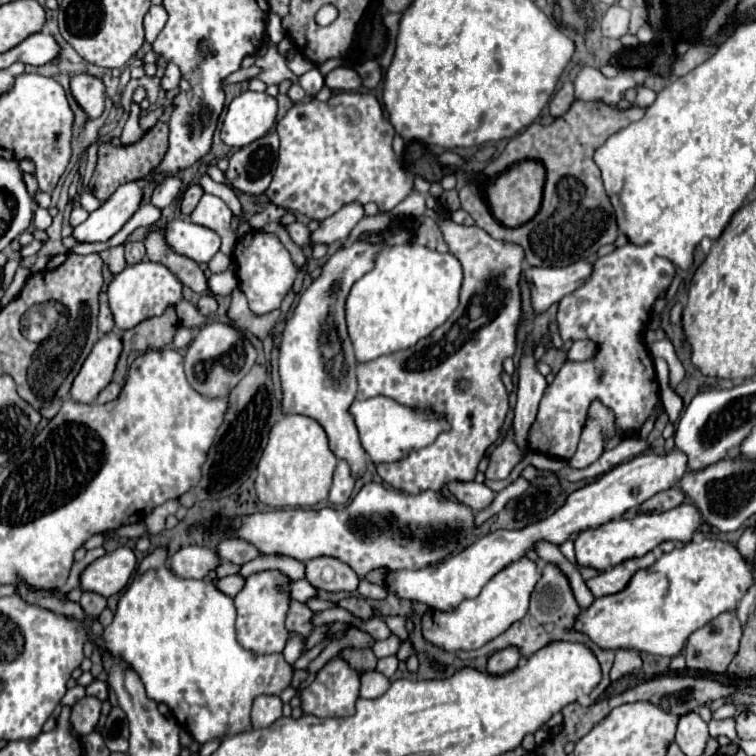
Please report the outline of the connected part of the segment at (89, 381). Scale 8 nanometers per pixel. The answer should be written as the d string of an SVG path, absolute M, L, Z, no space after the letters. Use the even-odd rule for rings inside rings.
M117 330L101 334L101 338L95 342L91 354L83 362L71 386L71 398L75 402L83 404L95 402L97 394L111 382L121 350L123 350L123 340Z

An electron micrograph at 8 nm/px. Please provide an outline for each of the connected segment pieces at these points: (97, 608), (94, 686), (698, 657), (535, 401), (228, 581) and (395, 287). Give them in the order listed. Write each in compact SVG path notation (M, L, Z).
M83 592L79 604L83 606L83 610L85 610L89 616L99 616L101 610L107 606L107 600L105 600L101 594L95 594L95 592Z
M95 680L95 682L91 682L91 684L87 686L87 694L99 698L101 702L105 702L105 700L109 700L109 686L107 686L107 682Z
M721 614L703 628L695 630L685 646L687 668L695 672L723 674L737 654L741 626L735 614Z
M527 352L521 358L519 384L517 384L517 406L515 406L515 420L513 420L515 444L521 448L523 454L527 454L527 434L531 426L535 424L535 414L537 414L545 388L547 388L547 380L535 370L533 352Z
M235 574L235 576L225 576L225 578L219 578L219 580L215 582L215 586L217 586L223 594L227 594L227 596L231 596L231 598L243 588L243 584L245 584L245 578L239 576L239 574Z
M417 242L383 248L375 268L353 284L345 304L349 338L357 362L407 350L447 322L459 306L461 278L461 264L451 252L439 254Z

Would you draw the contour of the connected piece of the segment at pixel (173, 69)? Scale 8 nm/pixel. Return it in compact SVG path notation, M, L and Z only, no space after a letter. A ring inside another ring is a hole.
M169 64L163 78L161 78L161 88L167 92L167 90L173 90L179 86L179 80L181 80L181 72L175 64Z

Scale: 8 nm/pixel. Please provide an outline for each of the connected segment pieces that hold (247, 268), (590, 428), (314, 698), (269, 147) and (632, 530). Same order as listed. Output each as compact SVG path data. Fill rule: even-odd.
M253 230L247 236L243 236L237 246L235 246L235 254L233 260L237 264L237 278L239 278L239 286L245 292L247 300L249 300L249 308L253 314L267 314L275 308L281 306L283 296L287 294L287 290L293 286L295 282L295 264L287 252L287 248L279 242L279 238L275 234L267 234L261 230Z
M593 402L589 408L587 426L583 428L583 434L581 434L579 448L575 456L567 460L567 464L571 468L587 468L603 454L603 442L613 434L615 434L613 414L601 402Z
M335 658L329 660L317 678L303 688L303 712L321 718L351 716L355 712L355 700L359 696L359 674L349 668L347 662Z
M275 130L237 150L229 158L229 170L225 172L231 186L245 194L263 194L273 178L277 152L279 136Z
M681 504L665 512L645 512L631 520L607 522L607 526L599 526L599 530L583 530L583 534L579 534L575 540L575 556L581 566L607 570L623 560L647 554L665 540L691 542L703 524L705 520L695 504Z

